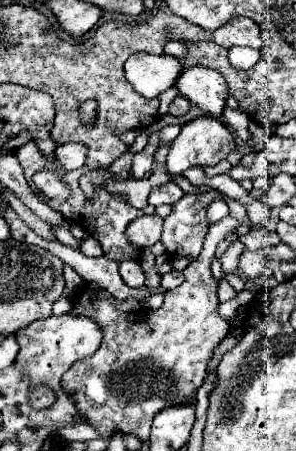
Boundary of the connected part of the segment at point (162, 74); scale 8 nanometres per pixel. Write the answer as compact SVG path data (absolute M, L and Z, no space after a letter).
M134 53L128 57L124 71L126 79L134 85L134 89L148 97L154 99L162 91L170 89L176 85L176 77L182 73L182 63L180 59L172 55L148 55L148 53Z

